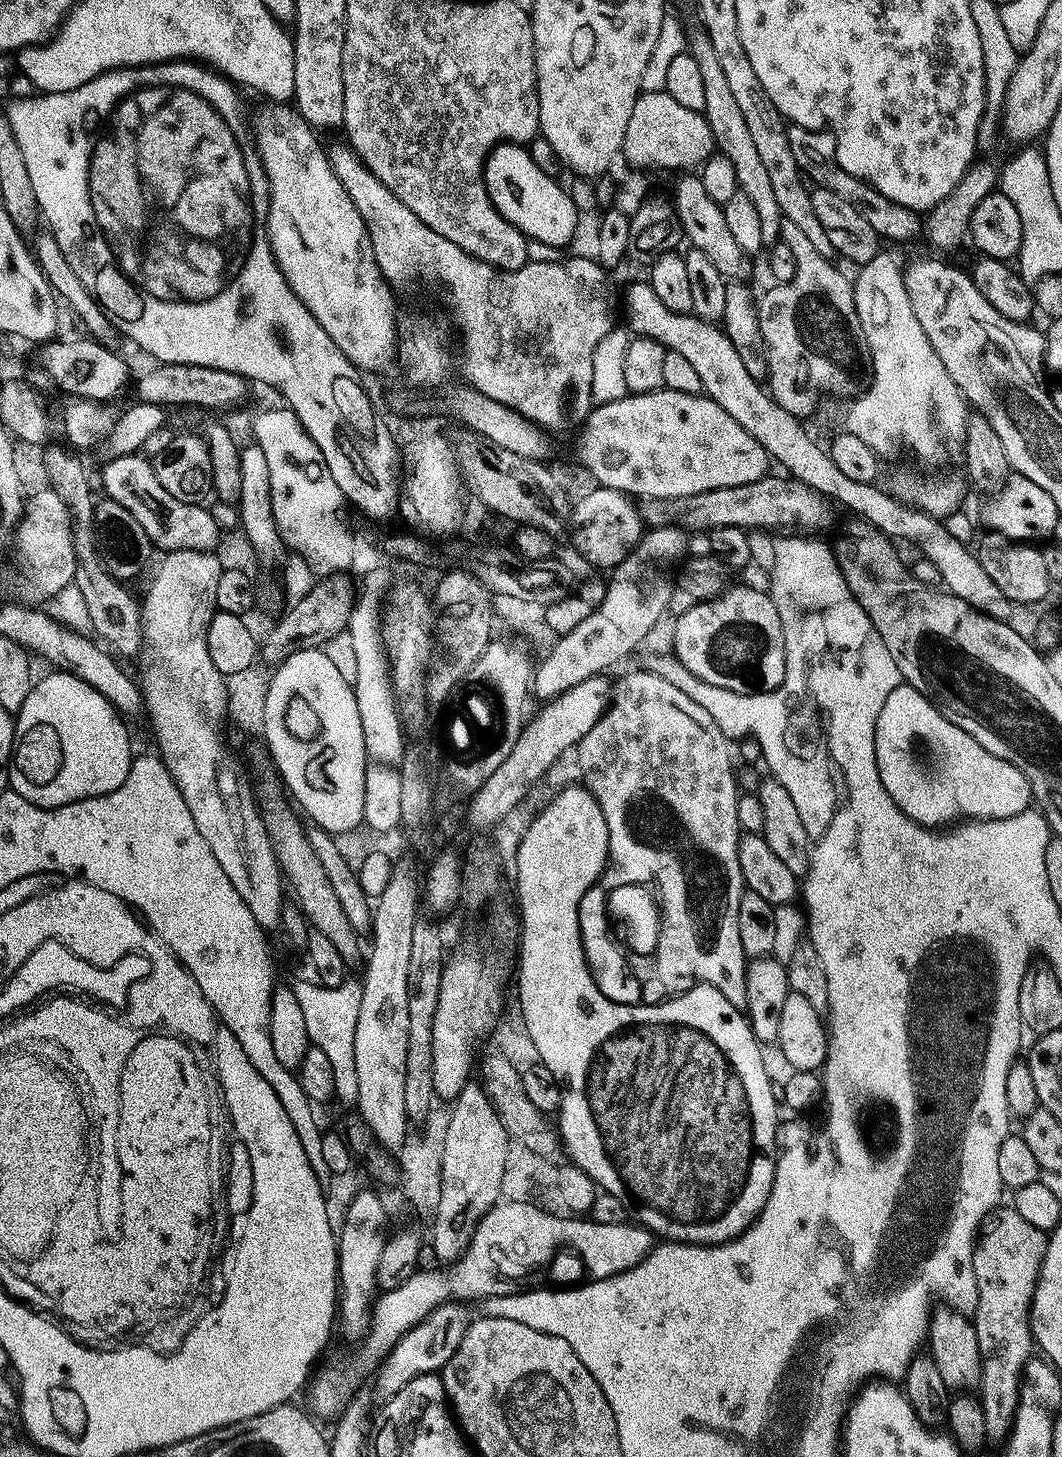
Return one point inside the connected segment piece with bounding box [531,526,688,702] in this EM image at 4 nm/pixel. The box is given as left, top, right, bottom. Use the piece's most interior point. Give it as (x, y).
(636, 597)

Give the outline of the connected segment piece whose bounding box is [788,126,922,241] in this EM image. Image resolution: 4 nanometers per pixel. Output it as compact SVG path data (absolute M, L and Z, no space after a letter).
M792 126L788 129L788 137L790 138L790 150L794 154L794 162L798 162L801 173L809 175L816 183L816 187L830 190L831 193L838 194L843 201L854 206L885 241L908 240L915 232L917 235L921 231L922 224L917 213L910 211L906 206L898 206L898 202L890 202L890 198L878 194L878 190L874 190L874 186L870 186L854 174L846 174L846 170L842 170L835 155L829 151L834 144L831 132L827 130L815 132L813 128Z

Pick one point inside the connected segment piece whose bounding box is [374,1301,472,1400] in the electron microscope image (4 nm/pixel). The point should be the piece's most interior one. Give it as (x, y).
(424, 1350)

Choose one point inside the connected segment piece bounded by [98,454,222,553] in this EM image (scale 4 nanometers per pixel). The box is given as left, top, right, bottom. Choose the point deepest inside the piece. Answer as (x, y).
(129, 481)

